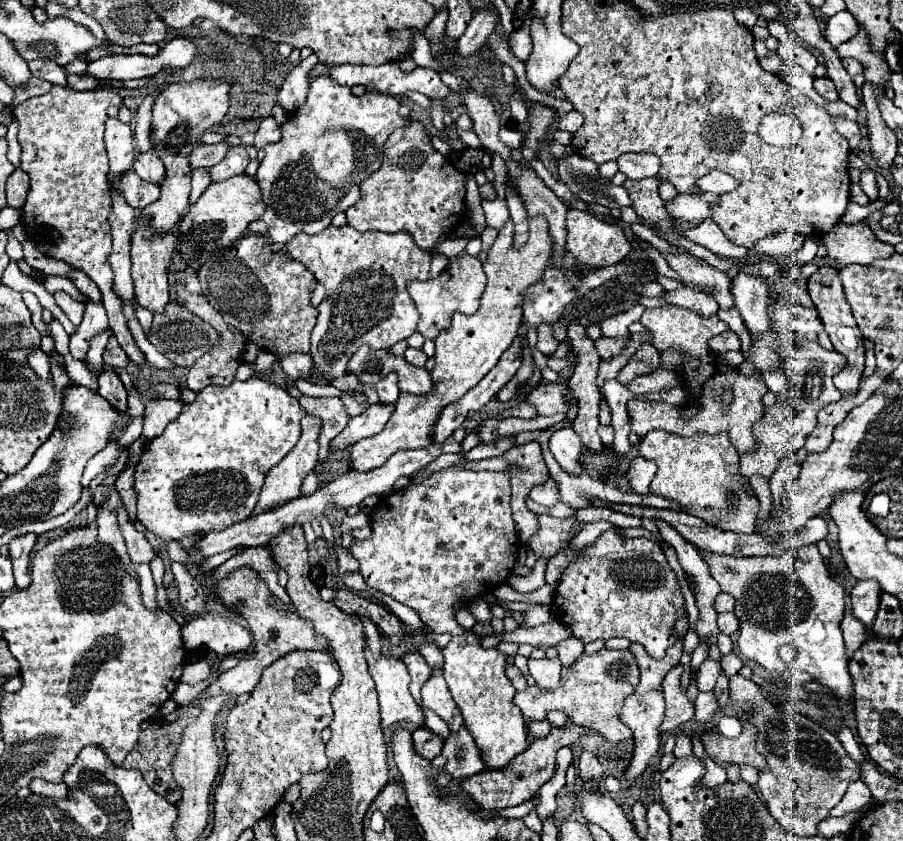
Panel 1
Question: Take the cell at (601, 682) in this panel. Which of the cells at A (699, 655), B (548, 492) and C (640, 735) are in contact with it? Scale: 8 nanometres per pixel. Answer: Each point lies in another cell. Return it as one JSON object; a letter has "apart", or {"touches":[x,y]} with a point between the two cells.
{"A":"apart","B":"apart","C":{"touches":[631,694]}}

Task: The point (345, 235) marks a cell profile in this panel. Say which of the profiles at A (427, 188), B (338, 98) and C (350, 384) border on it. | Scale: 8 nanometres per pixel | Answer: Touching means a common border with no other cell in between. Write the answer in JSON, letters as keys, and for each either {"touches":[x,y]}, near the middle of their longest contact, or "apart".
{"A":{"touches":[391,233]},"B":{"touches":[305,233]},"C":{"touches":[338,378]}}

